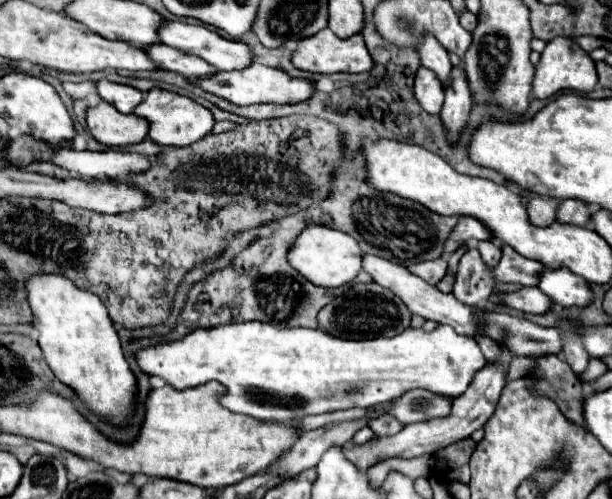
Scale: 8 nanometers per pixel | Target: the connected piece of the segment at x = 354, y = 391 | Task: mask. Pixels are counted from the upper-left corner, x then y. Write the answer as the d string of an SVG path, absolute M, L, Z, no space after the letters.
M236 322L214 328L196 328L178 340L166 340L140 348L134 356L144 374L158 376L176 390L218 380L226 388L226 392L218 398L224 408L266 422L300 420L308 414L326 414L354 406L370 408L390 402L412 388L426 388L436 394L456 398L468 388L472 374L486 362L474 338L456 334L450 326L442 324L438 324L432 332L408 328L392 338L380 336L372 340L342 340L316 328L276 328L268 322Z

